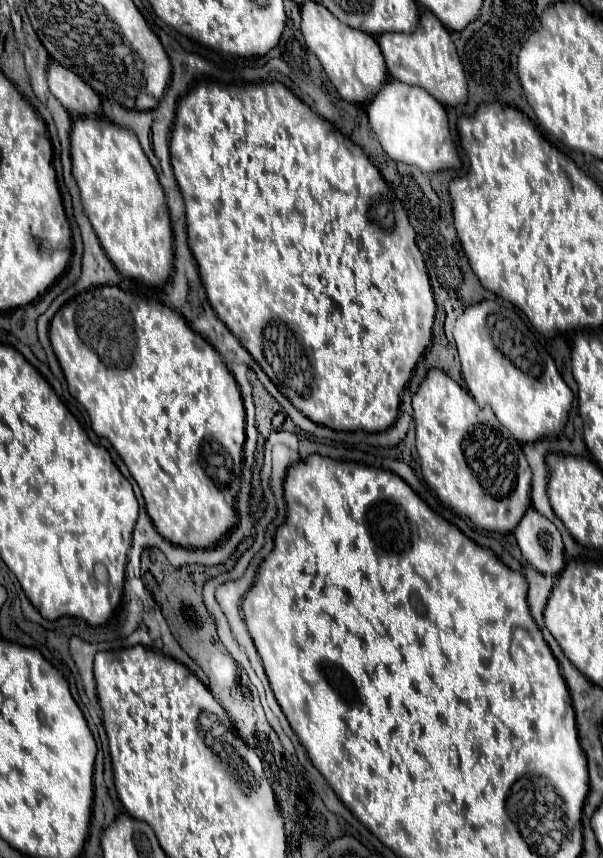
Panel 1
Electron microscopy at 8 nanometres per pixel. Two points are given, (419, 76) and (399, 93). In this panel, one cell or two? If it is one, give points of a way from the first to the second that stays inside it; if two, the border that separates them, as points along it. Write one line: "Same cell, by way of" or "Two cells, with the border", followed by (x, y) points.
Two cells, with the border (389, 76), (405, 84), (424, 88), (433, 98), (444, 104), (446, 108)

